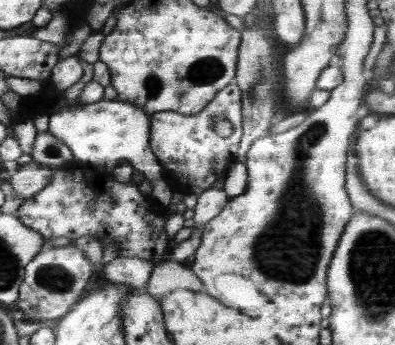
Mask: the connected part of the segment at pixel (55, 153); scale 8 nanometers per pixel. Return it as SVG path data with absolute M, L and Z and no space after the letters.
M48 131L37 134L31 157L34 163L40 163L55 170L63 168L73 159L72 152L65 143L53 137Z

